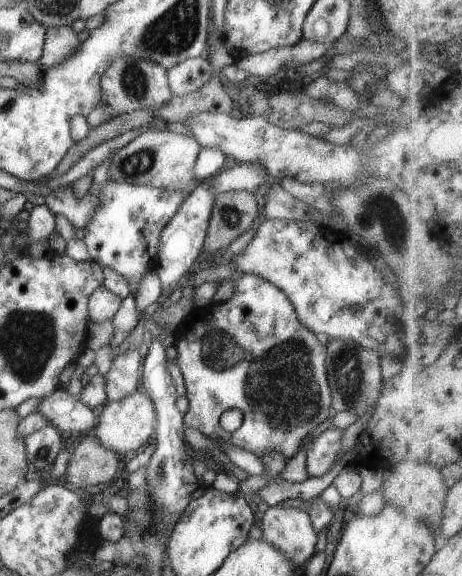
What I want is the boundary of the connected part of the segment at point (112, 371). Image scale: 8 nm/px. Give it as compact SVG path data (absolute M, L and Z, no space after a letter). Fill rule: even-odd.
M138 348L126 349L125 352L111 358L110 368L103 374L104 396L107 401L122 400L130 392L141 389L141 364Z

